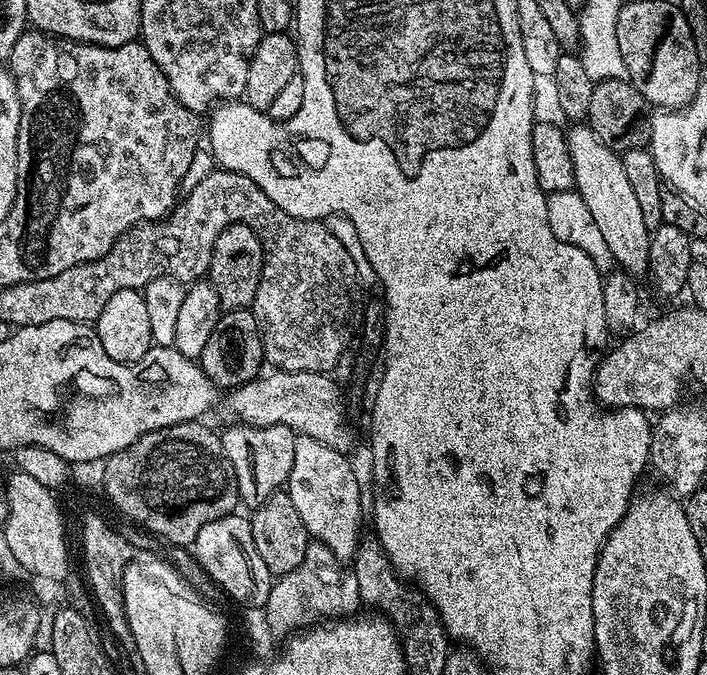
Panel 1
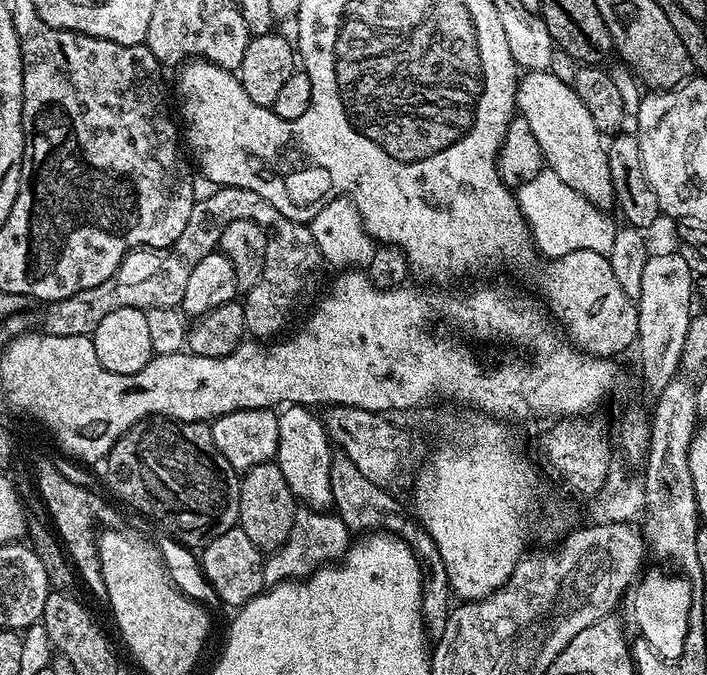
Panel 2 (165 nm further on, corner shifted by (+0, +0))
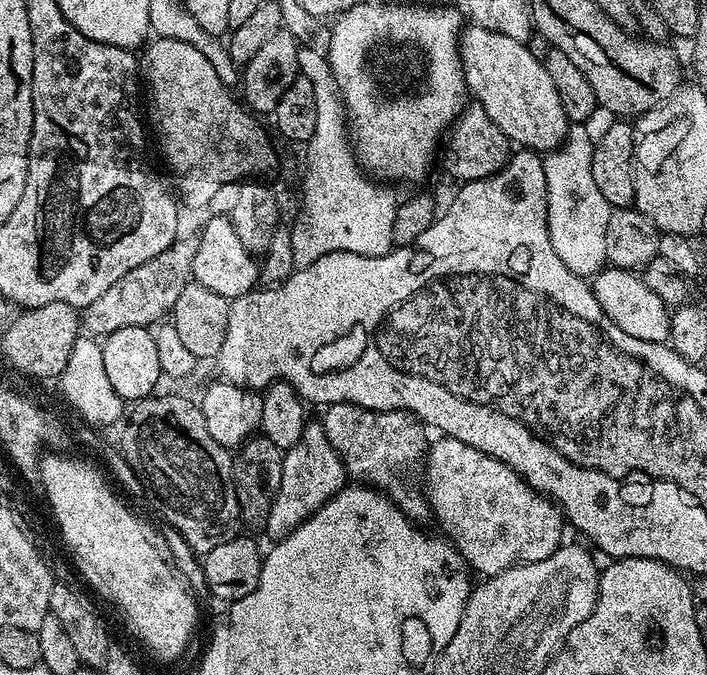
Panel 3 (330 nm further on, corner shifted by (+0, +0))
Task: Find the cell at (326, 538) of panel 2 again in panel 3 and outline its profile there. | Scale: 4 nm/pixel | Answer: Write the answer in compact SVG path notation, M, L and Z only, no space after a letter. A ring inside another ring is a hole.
M309 423L305 427L304 435L293 448L284 452L282 462L282 482L278 486L278 494L270 506L270 514L266 525L266 532L272 535L273 541L288 536L310 514L314 514L334 494L338 494L345 487L346 473L340 453L330 446L324 437L323 423Z

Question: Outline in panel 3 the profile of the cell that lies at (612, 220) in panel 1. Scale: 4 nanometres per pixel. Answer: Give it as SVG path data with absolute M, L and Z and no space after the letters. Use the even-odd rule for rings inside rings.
M468 26L460 34L460 58L471 99L476 99L473 101L506 134L508 141L541 154L563 144L570 122L566 110L562 110L562 98L558 98L550 74L546 74L544 62L530 54L527 43Z

